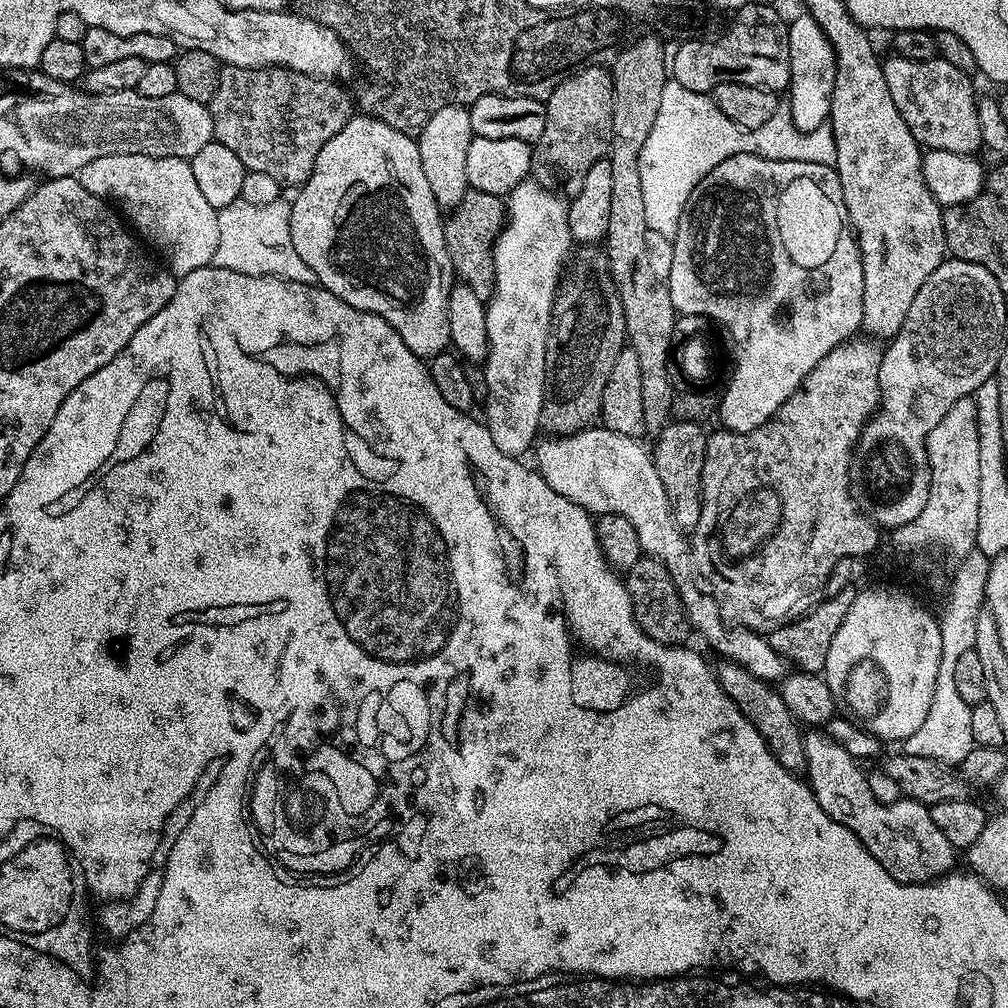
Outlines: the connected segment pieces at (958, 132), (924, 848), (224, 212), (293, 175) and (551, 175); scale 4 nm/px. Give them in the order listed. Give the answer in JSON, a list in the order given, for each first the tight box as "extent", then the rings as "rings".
[{"extent":[883,54,984,156],"rings":[[[892,54],[883,65],[890,98],[894,98],[898,114],[902,114],[918,143],[928,150],[950,150],[959,156],[981,151],[984,139],[982,126],[978,126],[978,92],[972,89],[973,77],[969,73],[939,58],[911,60],[899,54]]]},{"extent":[804,730,957,884],"rings":[[[808,730],[804,732],[804,749],[806,750],[806,783],[818,798],[818,806],[834,818],[842,826],[846,826],[870,850],[874,858],[878,858],[880,865],[903,884],[927,884],[939,877],[948,875],[957,867],[957,849],[950,842],[946,842],[946,834],[938,830],[932,817],[932,809],[929,805],[920,804],[917,800],[901,798],[893,804],[883,804],[870,794],[868,776],[863,772],[861,765],[849,754],[841,744],[834,743],[828,737],[827,731]]]},{"extent":[212,198,316,283],"rings":[[[281,198],[270,202],[270,206],[254,206],[245,200],[235,200],[230,206],[219,209],[218,250],[214,250],[212,264],[226,270],[238,270],[238,274],[255,276],[277,276],[290,282],[316,283],[314,270],[298,258],[294,242],[290,238],[290,214],[292,205]]]},{"extent":[210,66,354,186],"rings":[[[227,66],[220,69],[220,81],[218,82],[218,90],[214,90],[214,98],[210,105],[212,110],[212,121],[214,122],[213,137],[222,146],[230,146],[230,150],[234,150],[234,154],[238,154],[238,158],[242,158],[245,169],[249,172],[261,172],[262,174],[270,174],[270,178],[274,178],[281,186],[299,186],[305,184],[310,178],[310,174],[314,170],[314,162],[318,158],[318,150],[322,150],[322,146],[326,146],[326,142],[330,142],[330,138],[334,138],[334,134],[338,134],[338,130],[342,130],[342,126],[346,126],[346,122],[352,119],[354,115],[354,100],[347,96],[342,89],[339,88],[337,81],[332,78],[321,78],[319,76],[311,76],[310,74],[302,74],[295,72],[289,68],[230,68]]]},{"extent":[531,66,614,198],"rings":[[[584,66],[565,75],[563,82],[548,95],[544,105],[546,126],[542,130],[542,138],[536,141],[532,149],[531,175],[546,188],[564,188],[560,190],[568,198],[576,196],[578,190],[582,190],[582,178],[586,178],[586,170],[590,170],[590,166],[594,166],[594,162],[603,160],[609,155],[609,144],[612,138],[614,86],[612,85],[611,71],[607,67],[596,67],[600,66]]]}]

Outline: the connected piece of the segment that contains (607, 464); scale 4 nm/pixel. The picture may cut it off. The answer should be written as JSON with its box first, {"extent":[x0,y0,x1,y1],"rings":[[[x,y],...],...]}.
{"extent":[534,426,789,682],"rings":[[[589,426],[569,436],[544,439],[548,440],[541,439],[534,448],[534,464],[541,478],[555,492],[562,494],[562,498],[570,498],[570,502],[586,509],[588,513],[622,514],[622,518],[634,525],[641,553],[654,557],[662,562],[662,566],[666,566],[684,603],[684,613],[688,616],[691,631],[704,636],[705,642],[717,652],[717,657],[734,661],[760,680],[779,682],[789,675],[788,661],[774,650],[774,646],[768,644],[761,633],[751,628],[726,626],[714,598],[705,591],[698,579],[689,537],[678,530],[666,490],[658,479],[658,470],[649,449],[644,449],[639,439],[623,436],[603,426]]]}

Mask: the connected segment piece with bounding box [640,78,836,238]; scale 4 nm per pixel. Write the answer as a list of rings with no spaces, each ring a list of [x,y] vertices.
[[[668,78],[662,90],[658,116],[640,152],[642,197],[648,231],[669,238],[675,236],[678,218],[682,218],[686,198],[690,198],[694,186],[698,186],[698,182],[702,182],[702,178],[718,166],[718,162],[726,162],[726,158],[743,152],[771,160],[835,165],[836,139],[828,124],[809,132],[798,130],[792,125],[792,115],[784,106],[763,126],[740,128],[733,120],[726,118],[722,110],[718,110],[711,95],[686,90],[686,86]]]

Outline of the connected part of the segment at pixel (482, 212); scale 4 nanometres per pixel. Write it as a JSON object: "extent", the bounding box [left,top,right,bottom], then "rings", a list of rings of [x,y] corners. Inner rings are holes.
{"extent":[444,188,506,298],"rings":[[[469,188],[468,193],[447,213],[444,220],[446,250],[450,254],[452,271],[481,298],[487,297],[492,291],[492,245],[500,235],[505,219],[506,204],[501,197],[486,194],[477,188]]]}

